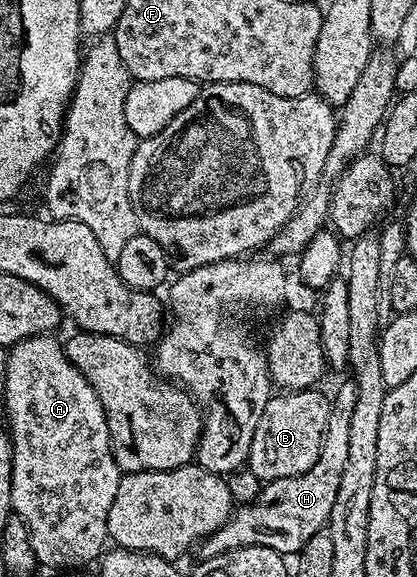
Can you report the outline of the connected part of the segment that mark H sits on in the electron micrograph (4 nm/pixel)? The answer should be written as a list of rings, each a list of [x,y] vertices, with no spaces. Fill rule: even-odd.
[[[352,380],[345,383],[334,393],[329,408],[327,432],[323,436],[323,448],[319,460],[299,476],[287,476],[274,482],[264,483],[254,502],[238,505],[229,519],[200,543],[202,559],[214,558],[228,550],[238,550],[244,546],[262,546],[271,548],[282,556],[300,554],[303,544],[315,536],[315,532],[329,525],[331,507],[339,492],[339,480],[343,476],[343,467],[347,465],[347,447],[351,428],[351,411],[355,408],[357,386]]]

